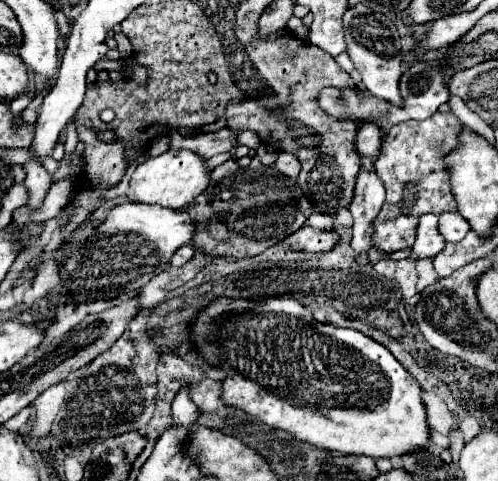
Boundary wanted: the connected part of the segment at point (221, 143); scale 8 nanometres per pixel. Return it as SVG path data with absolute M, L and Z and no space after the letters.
M220 128L216 132L200 134L196 138L182 138L178 132L174 132L170 148L190 148L192 152L198 152L198 156L212 158L230 151L235 146L237 136L230 128Z

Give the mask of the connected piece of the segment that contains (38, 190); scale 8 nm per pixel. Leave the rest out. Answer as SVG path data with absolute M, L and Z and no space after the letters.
M30 160L24 164L24 170L26 170L26 180L24 184L28 186L28 192L30 192L30 198L28 198L28 204L30 208L40 208L42 202L44 202L44 196L52 184L52 178L50 174L44 170L44 166L38 162L38 160Z

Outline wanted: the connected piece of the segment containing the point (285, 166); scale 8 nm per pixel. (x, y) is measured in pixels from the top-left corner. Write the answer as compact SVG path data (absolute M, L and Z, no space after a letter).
M280 154L278 156L278 160L276 160L276 164L274 164L274 168L276 170L280 170L282 174L286 174L292 182L298 178L298 172L300 172L300 166L298 166L300 162L298 162L298 158L296 156L292 156L292 154Z

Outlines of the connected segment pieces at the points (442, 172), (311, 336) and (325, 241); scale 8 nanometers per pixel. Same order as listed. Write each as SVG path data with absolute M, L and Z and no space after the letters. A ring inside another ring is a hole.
M436 112L424 122L402 122L390 128L388 136L376 122L366 122L358 128L356 148L362 156L374 162L374 170L386 188L386 200L374 222L374 244L384 252L398 252L412 248L416 240L416 228L422 214L442 214L454 212L456 200L450 186L450 172L444 156L460 146L458 136L466 126L452 112ZM384 138L384 142L382 142ZM382 148L382 152L380 152ZM378 156L378 158L376 158Z
M220 298L214 300L192 324L192 340L196 344L198 354L202 354L210 364L222 368L226 372L224 378L224 402L228 406L236 406L244 410L246 414L256 416L264 424L272 428L280 428L290 432L294 438L314 444L324 450L340 452L340 454L362 454L362 456L372 456L372 458L394 458L394 456L404 456L404 454L414 454L420 452L422 448L430 446L430 426L426 422L426 408L422 402L422 388L420 384L402 368L402 364L386 350L382 344L374 342L372 338L364 336L358 330L346 330L338 328L332 324L320 324L314 320L312 312L302 306L300 302L292 298L268 298L264 302L252 302L252 300L232 300L232 298Z
M304 226L300 228L300 232L286 238L286 242L304 252L328 252L340 242L340 234L336 234L334 230L316 230Z

